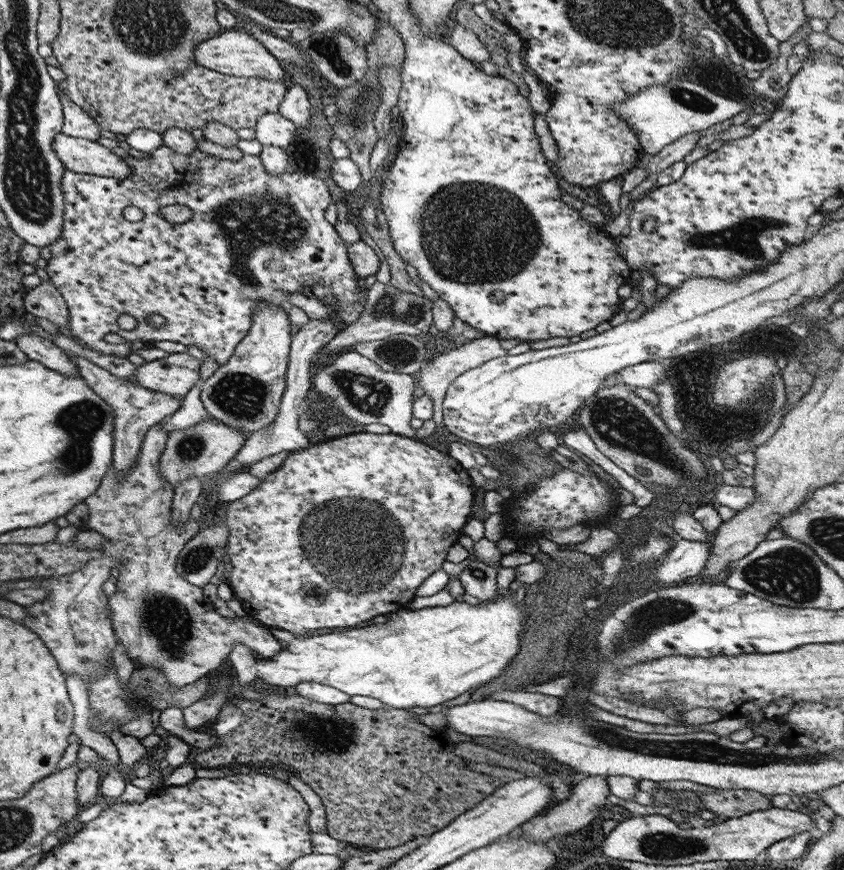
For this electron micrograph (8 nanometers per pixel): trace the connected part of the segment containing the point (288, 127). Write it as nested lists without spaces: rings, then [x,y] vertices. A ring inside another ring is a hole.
[[[271,113],[262,116],[255,129],[255,138],[263,146],[278,146],[287,149],[290,142],[294,140],[296,126],[278,113]]]

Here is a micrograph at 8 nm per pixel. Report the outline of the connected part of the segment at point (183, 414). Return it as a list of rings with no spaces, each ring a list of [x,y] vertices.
[[[194,385],[186,397],[182,400],[182,406],[172,414],[171,417],[162,421],[162,428],[166,432],[173,430],[186,429],[186,427],[194,427],[196,423],[206,419],[209,416],[208,411],[204,408],[203,402],[200,398],[200,385]]]

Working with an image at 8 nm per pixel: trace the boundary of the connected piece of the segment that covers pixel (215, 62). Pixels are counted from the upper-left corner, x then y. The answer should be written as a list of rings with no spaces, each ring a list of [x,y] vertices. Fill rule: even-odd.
[[[223,30],[215,38],[202,42],[195,51],[196,64],[230,76],[242,78],[264,78],[264,80],[284,81],[285,64],[276,59],[248,31]]]

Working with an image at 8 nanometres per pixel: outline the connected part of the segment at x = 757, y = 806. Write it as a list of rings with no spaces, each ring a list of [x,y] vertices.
[[[716,789],[716,792],[700,792],[698,796],[710,812],[730,818],[740,818],[756,810],[772,808],[770,797],[758,791],[748,789]]]

